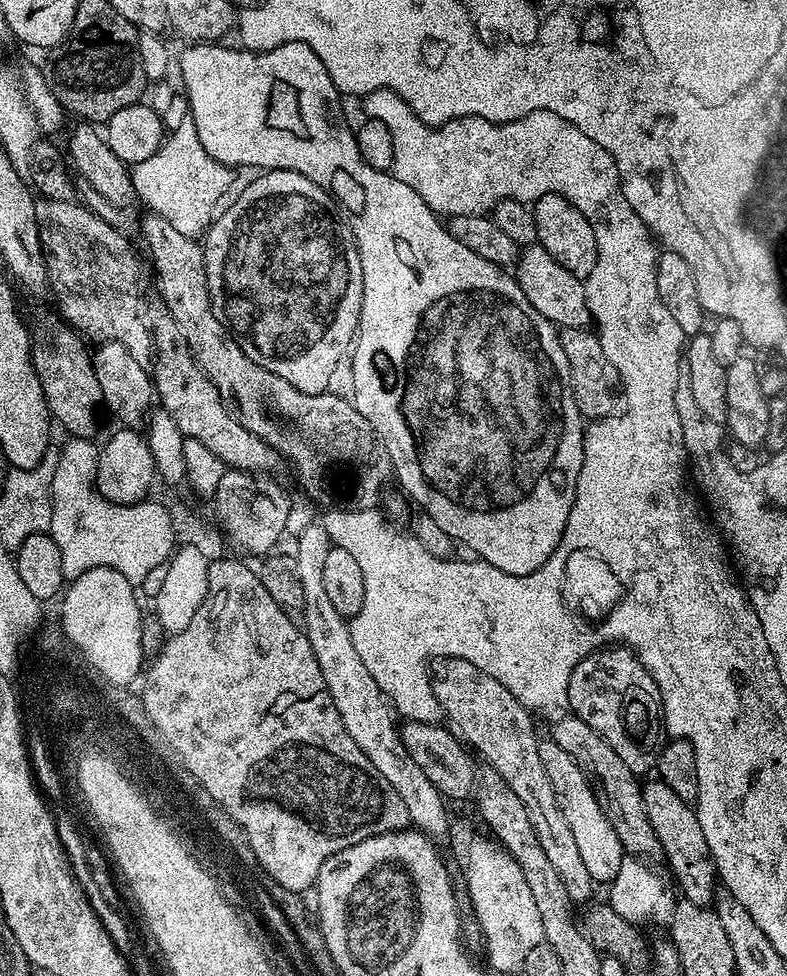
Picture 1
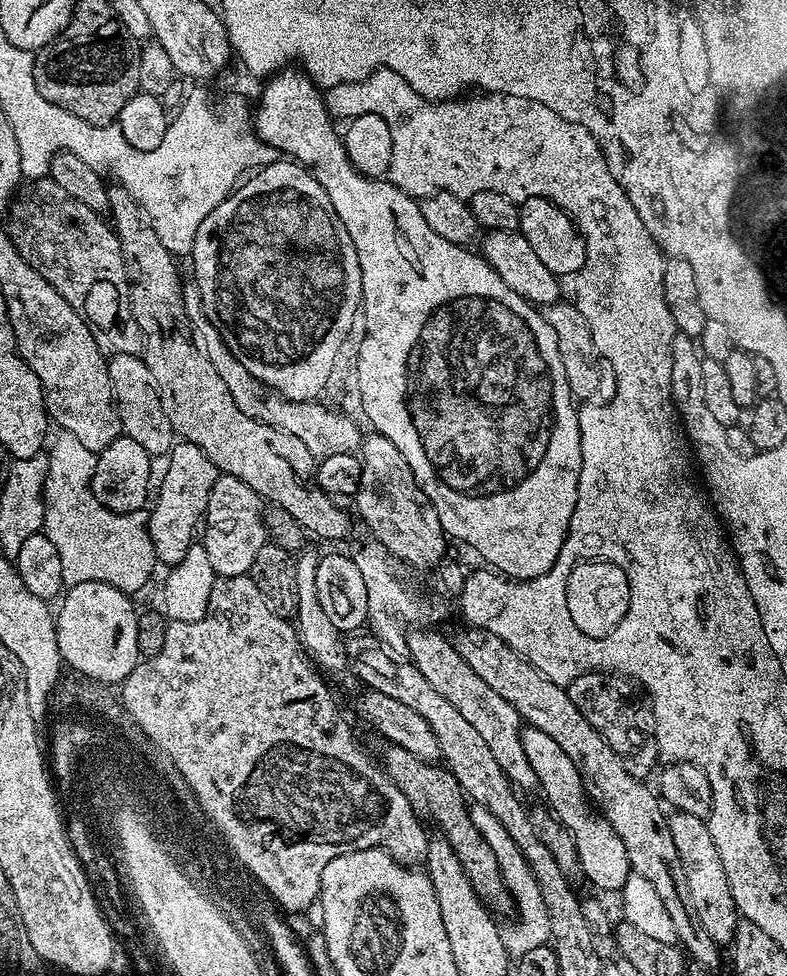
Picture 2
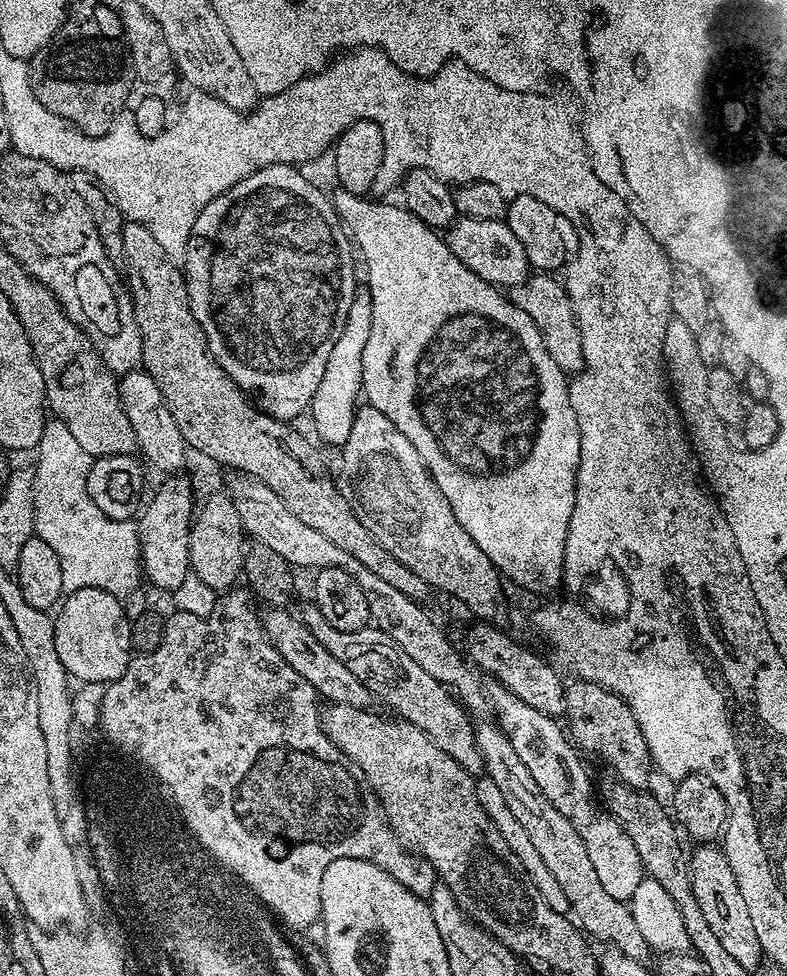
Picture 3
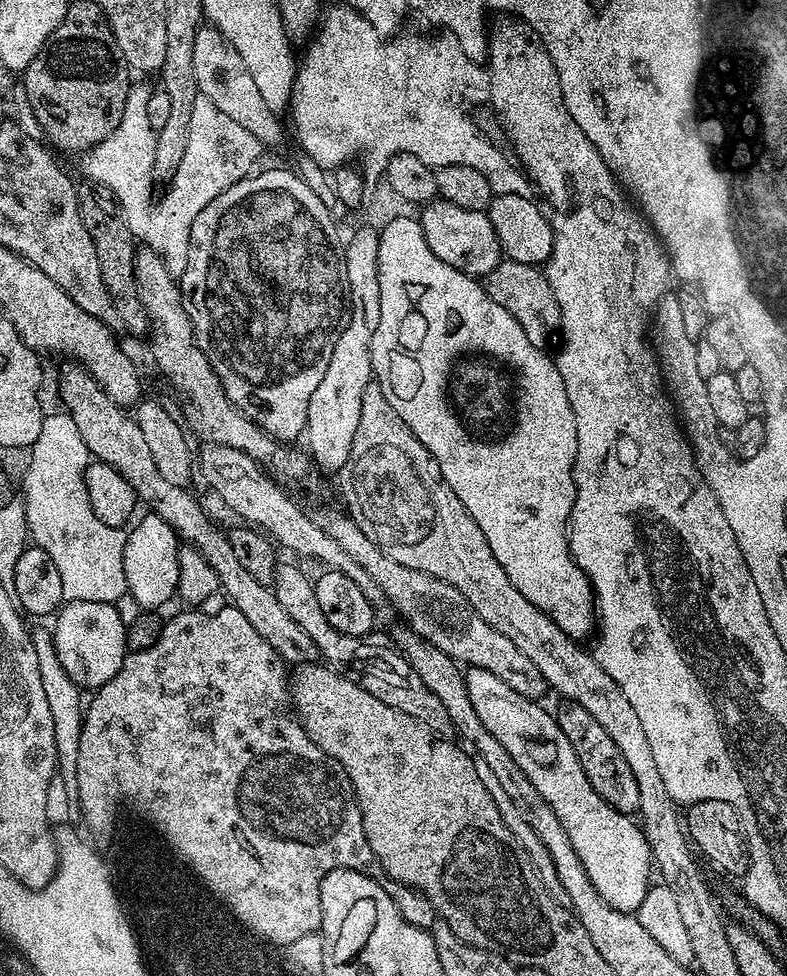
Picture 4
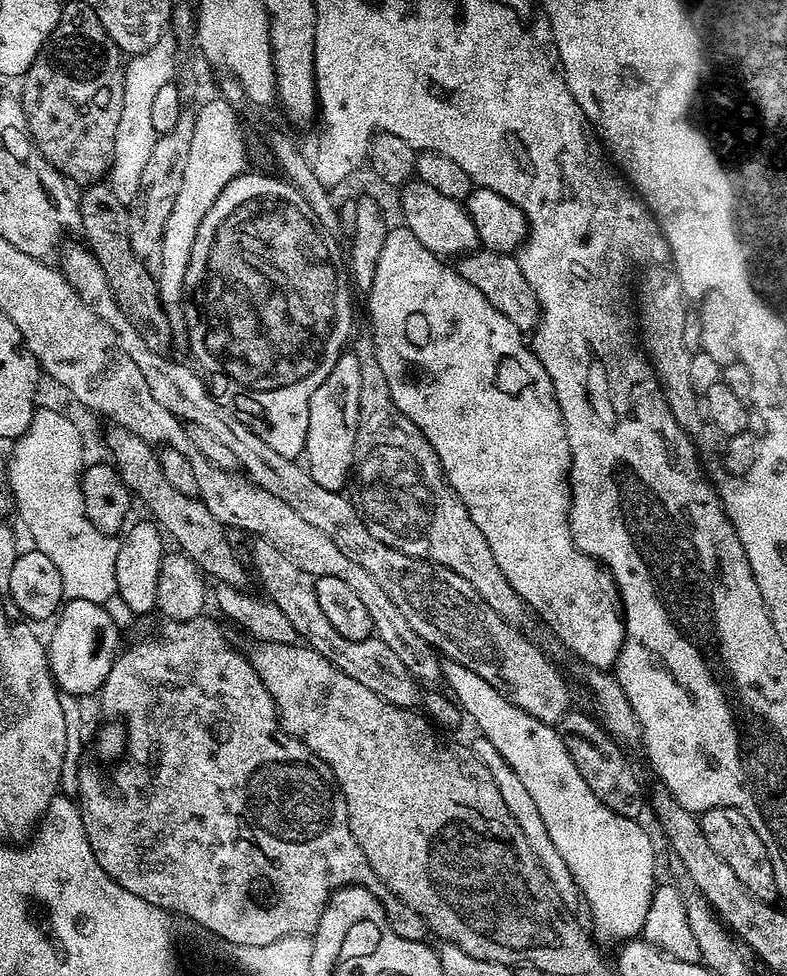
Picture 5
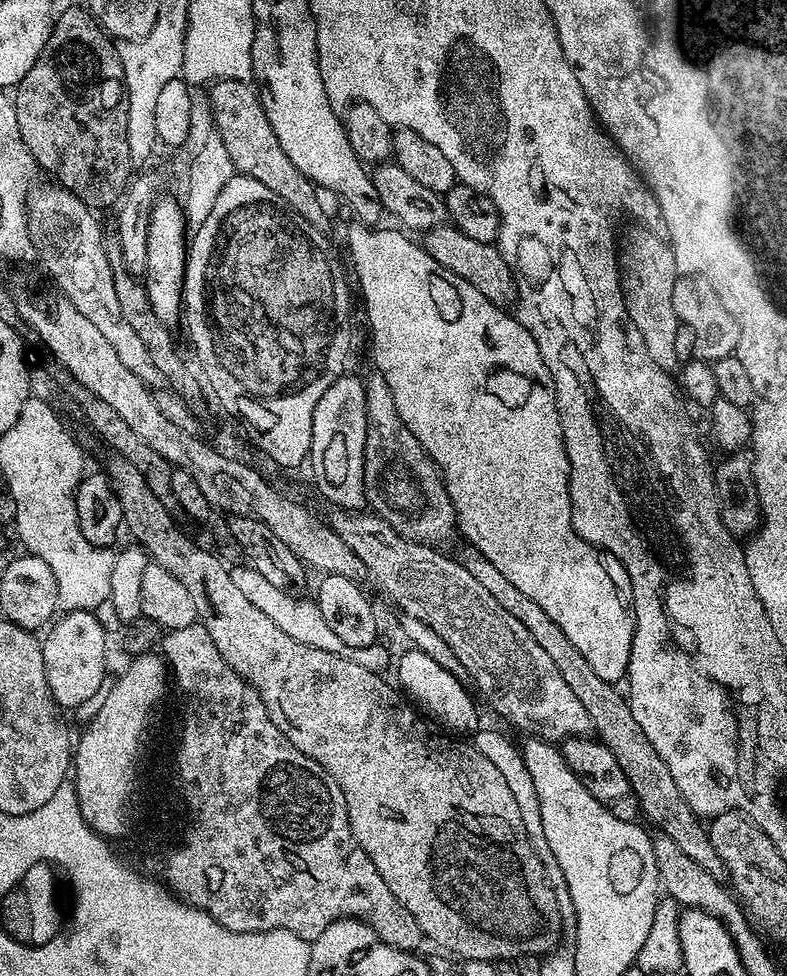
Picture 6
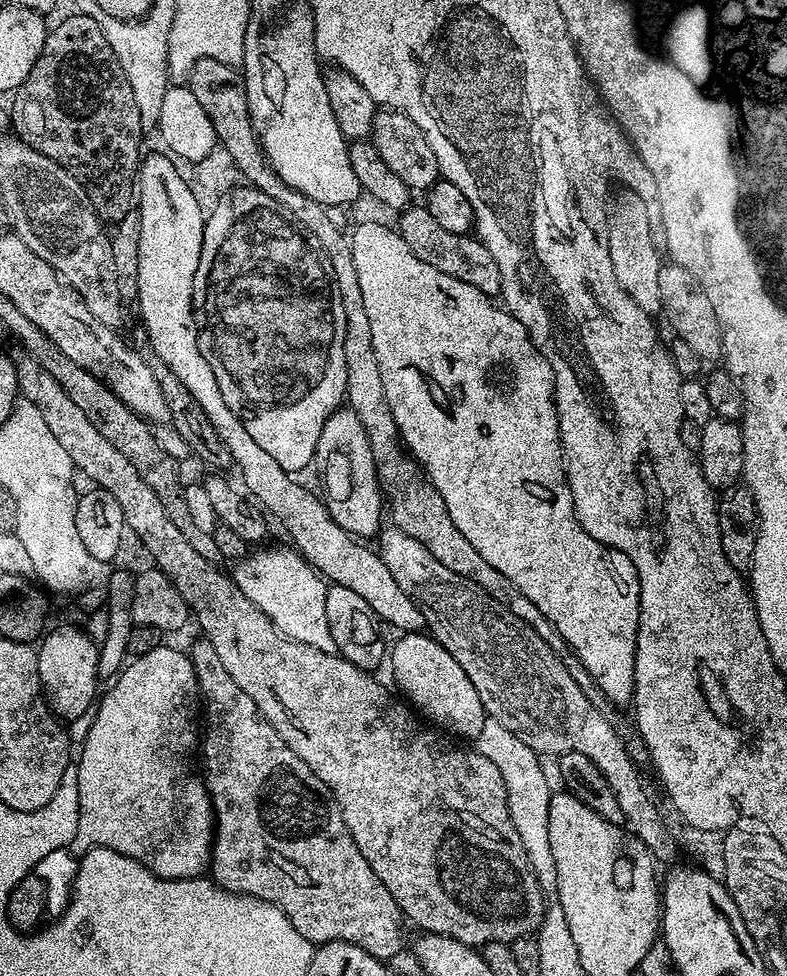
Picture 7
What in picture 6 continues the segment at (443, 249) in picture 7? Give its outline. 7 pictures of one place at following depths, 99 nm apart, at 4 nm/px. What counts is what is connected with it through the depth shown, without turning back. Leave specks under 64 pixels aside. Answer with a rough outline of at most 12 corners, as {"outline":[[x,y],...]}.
{"outline":[[455,226],[431,228],[422,246],[499,308],[515,305],[515,272],[496,244]]}

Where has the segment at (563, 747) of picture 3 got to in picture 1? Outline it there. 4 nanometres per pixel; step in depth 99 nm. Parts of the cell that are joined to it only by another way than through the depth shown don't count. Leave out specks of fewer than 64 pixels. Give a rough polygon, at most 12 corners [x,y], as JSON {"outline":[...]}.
{"outline":[[551,738],[542,766],[586,871],[611,882],[626,853],[588,777]]}

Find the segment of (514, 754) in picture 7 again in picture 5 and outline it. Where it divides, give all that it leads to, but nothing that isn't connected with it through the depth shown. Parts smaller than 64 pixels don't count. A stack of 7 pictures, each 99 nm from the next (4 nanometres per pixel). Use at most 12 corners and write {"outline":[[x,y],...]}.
{"outline":[[482,735],[472,753],[490,770],[506,810],[571,912],[580,891],[534,798],[510,762]]}

